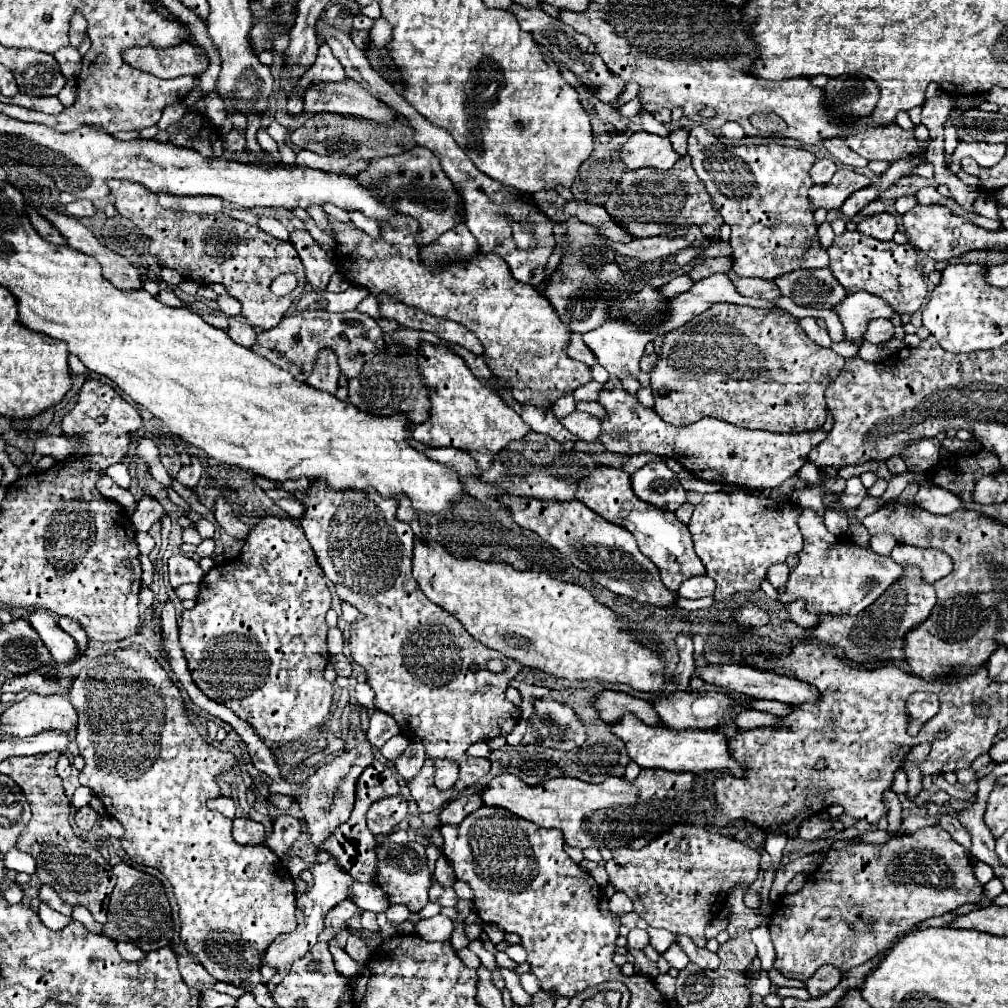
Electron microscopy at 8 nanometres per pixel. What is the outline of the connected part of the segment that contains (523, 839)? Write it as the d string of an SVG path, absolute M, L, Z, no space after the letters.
M482 806L478 808L474 814L470 814L470 818L464 818L458 826L442 826L440 828L442 836L444 836L444 856L448 858L448 862L452 864L454 868L454 874L456 874L456 880L462 880L466 882L472 892L474 892L474 906L476 906L476 912L478 916L482 918L482 922L490 922L490 924L496 924L500 930L506 930L506 932L514 932L520 936L520 944L526 948L528 956L526 956L526 962L530 964L530 972L540 980L540 986L542 990L546 992L552 992L556 996L566 996L566 998L572 998L576 996L578 992L586 990L588 986L596 986L596 984L602 984L602 982L608 982L608 980L622 980L626 982L624 974L620 972L620 968L613 962L613 956L616 948L616 938L618 938L618 928L620 928L620 922L616 918L604 918L598 904L602 900L602 890L600 886L594 882L594 878L588 874L588 872L582 872L582 868L570 860L570 856L564 852L564 838L562 838L562 832L552 828L552 830L542 830L540 826L534 826L522 818L518 818L516 814L510 814L508 810L498 810L498 808L488 808L488 806Z

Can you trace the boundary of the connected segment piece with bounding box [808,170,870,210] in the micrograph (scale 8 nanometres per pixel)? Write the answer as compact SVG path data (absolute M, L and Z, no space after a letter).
M836 170L836 174L828 184L812 186L808 190L810 206L812 210L818 210L818 208L836 210L852 192L866 186L870 186L870 178L866 178L864 174L858 174L854 170Z

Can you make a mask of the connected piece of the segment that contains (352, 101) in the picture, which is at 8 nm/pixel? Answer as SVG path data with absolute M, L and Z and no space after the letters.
M346 78L344 82L318 82L308 86L304 94L306 112L334 112L360 116L364 120L390 124L394 122L394 112L386 108L384 102L370 96L368 90L358 86L358 82Z

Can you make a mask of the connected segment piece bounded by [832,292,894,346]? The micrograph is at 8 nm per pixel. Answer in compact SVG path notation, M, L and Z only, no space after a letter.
M866 292L848 294L832 310L838 314L844 326L844 338L858 346L863 342L866 326L870 320L880 318L880 316L884 318L894 316L894 310L890 310L890 306L882 302L882 298L874 298L872 294L866 294Z

